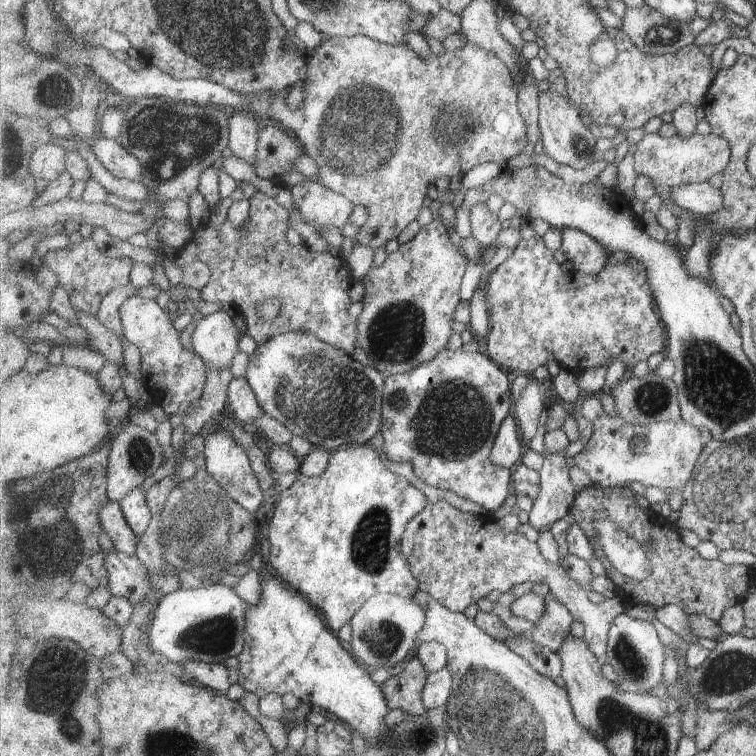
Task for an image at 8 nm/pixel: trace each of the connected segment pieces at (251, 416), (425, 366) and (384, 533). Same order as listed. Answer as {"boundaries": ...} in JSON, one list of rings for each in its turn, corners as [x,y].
{"boundaries":[[[[245,377],[234,378],[228,388],[228,408],[237,423],[254,429],[254,422],[265,414],[257,395]]],[[[483,348],[476,353],[461,352],[460,349],[455,351],[443,349],[433,360],[423,363],[412,371],[388,375],[384,384],[384,424],[380,430],[385,442],[383,446],[384,454],[389,460],[394,462],[410,462],[413,466],[414,474],[425,484],[440,489],[451,490],[459,497],[476,502],[487,510],[487,517],[490,514],[497,512],[497,510],[503,506],[503,502],[507,500],[507,496],[514,493],[511,470],[497,466],[492,461],[492,448],[496,443],[496,436],[500,431],[500,426],[510,414],[513,414],[514,403],[511,394],[511,383],[509,376],[503,372],[501,365],[498,362],[493,361],[492,358],[489,358]]],[[[370,443],[365,444],[348,444],[337,452],[332,454],[327,470],[321,476],[309,478],[303,473],[299,473],[297,480],[286,490],[279,494],[274,515],[270,521],[269,540],[271,540],[271,552],[267,557],[267,567],[271,571],[273,577],[282,579],[300,593],[303,593],[306,599],[318,608],[324,617],[325,622],[329,625],[334,633],[339,632],[347,622],[357,614],[364,604],[379,593],[393,593],[406,599],[415,600],[414,596],[420,590],[420,582],[413,574],[412,568],[409,566],[408,558],[404,555],[401,548],[401,541],[408,527],[408,524],[421,511],[428,506],[427,498],[421,490],[417,490],[409,480],[391,472],[389,468],[385,468],[383,460],[379,458],[379,452]]]]}

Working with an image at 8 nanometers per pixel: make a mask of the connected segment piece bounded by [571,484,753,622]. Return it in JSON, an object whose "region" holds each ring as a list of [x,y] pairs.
{"region":[[[629,484],[614,487],[583,488],[572,506],[573,520],[587,533],[592,544],[600,544],[594,522],[607,519],[617,523],[632,537],[635,537],[651,553],[652,573],[644,580],[633,580],[621,576],[619,571],[607,572],[617,588],[631,596],[636,604],[653,605],[656,609],[667,606],[680,606],[688,615],[705,615],[719,622],[722,611],[741,604],[745,593],[752,586],[753,574],[745,565],[726,565],[723,561],[707,560],[695,548],[683,544],[678,527],[667,519],[662,519],[655,510],[639,508],[635,502],[635,492]]]}

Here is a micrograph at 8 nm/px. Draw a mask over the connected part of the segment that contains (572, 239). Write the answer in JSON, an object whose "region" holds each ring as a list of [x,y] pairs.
{"region":[[[562,229],[562,250],[566,258],[572,262],[575,273],[598,275],[607,262],[613,259],[609,250],[600,241],[577,229]]]}

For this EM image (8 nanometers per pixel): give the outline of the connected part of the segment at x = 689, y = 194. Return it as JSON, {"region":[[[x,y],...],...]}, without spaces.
{"region":[[[688,184],[671,189],[671,197],[682,209],[708,217],[724,207],[724,194],[711,184]]]}

